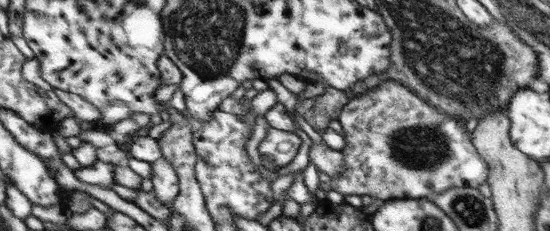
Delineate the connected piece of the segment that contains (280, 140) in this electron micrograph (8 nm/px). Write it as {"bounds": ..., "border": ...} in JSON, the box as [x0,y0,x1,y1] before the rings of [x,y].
{"bounds":[258,125,301,166],"border":[[[269,125],[266,136],[258,146],[262,156],[267,156],[275,166],[287,166],[301,146],[301,138],[291,131],[281,130]]]}

